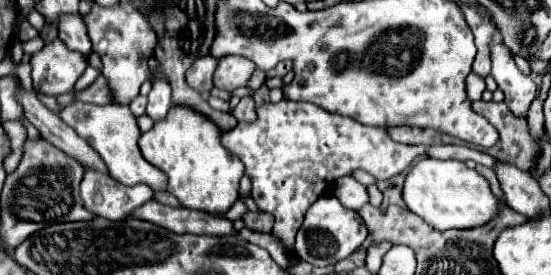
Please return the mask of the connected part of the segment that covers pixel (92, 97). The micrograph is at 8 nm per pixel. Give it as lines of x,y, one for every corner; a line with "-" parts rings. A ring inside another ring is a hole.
101,75
93,85
89,85
83,91
77,91
73,95
75,101
83,101
83,103
95,103
95,105
107,105
111,103
111,95
109,95
109,87
105,77

